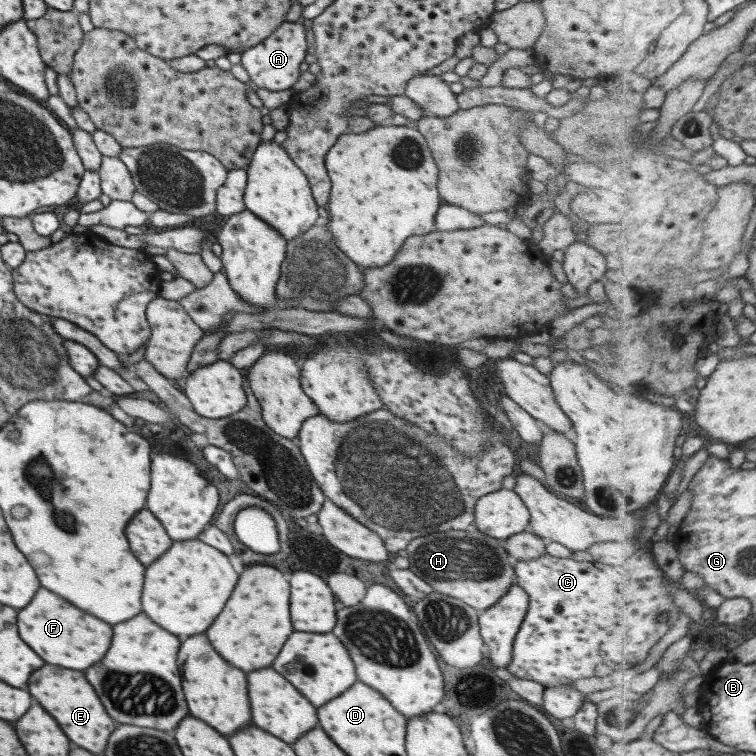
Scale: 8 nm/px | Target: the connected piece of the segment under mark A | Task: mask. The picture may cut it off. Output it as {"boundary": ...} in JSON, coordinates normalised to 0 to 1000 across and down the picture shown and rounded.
{"boundary":[[[374,28],[352,52],[341,56],[317,70],[317,83],[329,101],[328,111],[343,116],[352,116],[358,122],[380,119],[396,103],[396,85],[410,66],[407,38],[401,36],[398,28]]]}

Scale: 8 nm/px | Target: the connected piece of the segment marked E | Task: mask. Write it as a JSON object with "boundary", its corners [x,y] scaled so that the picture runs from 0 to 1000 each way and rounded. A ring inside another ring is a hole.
{"boundary":[[[60,878],[57,884],[41,892],[41,899],[36,899],[36,913],[60,937],[60,942],[65,942],[75,952],[78,963],[91,979],[97,979],[97,984],[123,997],[139,989],[142,974],[147,971],[152,960],[147,950],[139,944],[134,929],[128,926],[128,921],[123,918],[120,907],[115,905],[107,889],[94,889],[86,884],[81,886],[81,884]]]}

